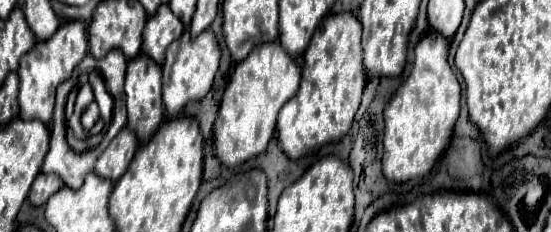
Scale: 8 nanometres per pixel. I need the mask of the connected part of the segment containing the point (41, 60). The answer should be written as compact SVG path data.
M67 21L45 43L37 43L19 63L19 109L21 117L49 123L55 107L55 91L61 81L71 77L73 69L87 55L87 25L83 21Z

